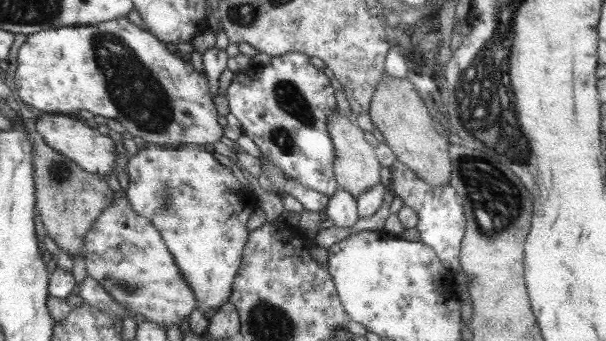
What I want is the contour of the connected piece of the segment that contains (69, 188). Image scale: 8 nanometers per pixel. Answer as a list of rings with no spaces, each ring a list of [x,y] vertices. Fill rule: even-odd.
[[[38,130],[37,133],[34,132],[33,137],[34,147],[37,148],[34,165],[37,168],[38,179],[38,210],[47,228],[47,234],[55,239],[60,247],[68,250],[72,257],[76,257],[79,253],[84,254],[86,236],[88,236],[90,230],[94,229],[94,224],[98,222],[98,218],[106,213],[106,208],[114,202],[115,191],[110,187],[107,176],[86,171],[86,168],[70,159],[70,156],[50,147],[50,144],[46,142],[46,138]]]

